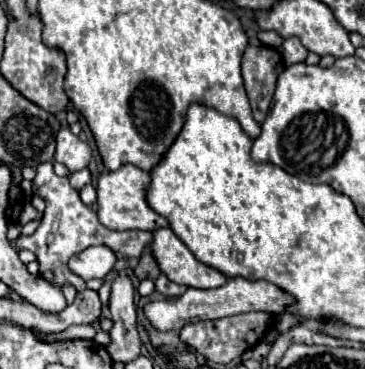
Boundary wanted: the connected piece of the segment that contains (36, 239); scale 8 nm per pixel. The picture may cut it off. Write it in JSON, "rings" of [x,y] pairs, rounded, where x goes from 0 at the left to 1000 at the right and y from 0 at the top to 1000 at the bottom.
{"rings":[[[121,439],[99,455],[99,482],[88,488],[93,499],[93,526],[115,531],[126,547],[126,569],[115,585],[115,602],[104,612],[104,623],[88,640],[55,640],[44,650],[44,672],[71,672],[88,678],[104,699],[110,715],[110,748],[137,764],[153,780],[170,780],[181,770],[203,775],[214,791],[230,786],[230,759],[214,753],[208,743],[197,743],[181,721],[186,699],[203,688],[219,688],[225,678],[247,672],[247,667],[296,667],[312,688],[323,688],[323,699],[340,705],[378,705],[395,667],[416,650],[416,629],[395,629],[395,623],[340,623],[340,629],[318,629],[318,623],[296,623],[290,612],[274,607],[263,575],[241,558],[225,553],[214,515],[203,515],[186,493],[186,477],[153,477],[142,461],[137,439]]]}

